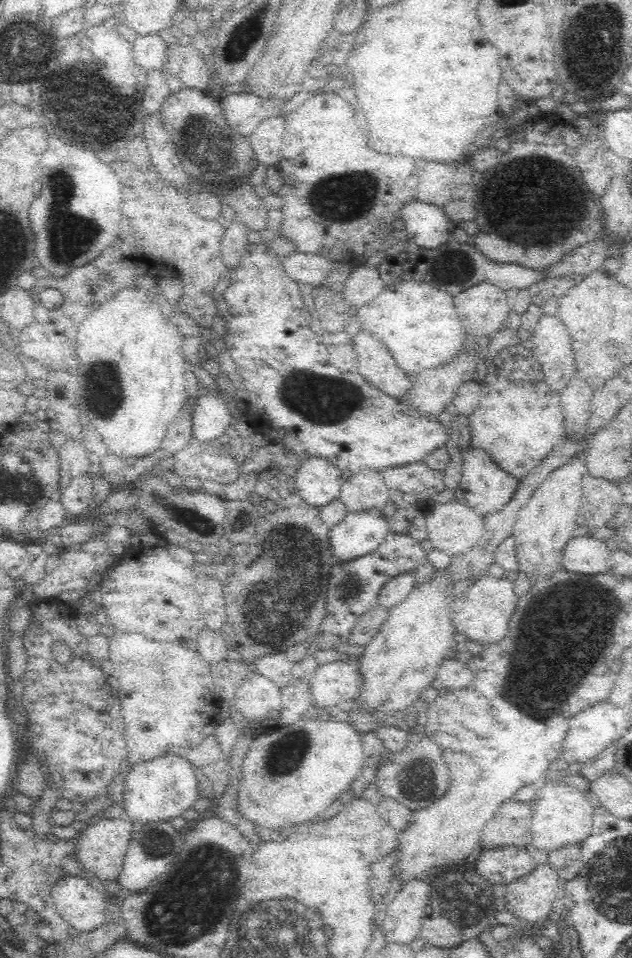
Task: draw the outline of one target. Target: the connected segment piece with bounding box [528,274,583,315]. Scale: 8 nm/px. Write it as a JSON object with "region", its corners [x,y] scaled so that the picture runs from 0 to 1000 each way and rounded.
{"region":[[[918,286],[900,287],[897,291],[867,289],[859,293],[837,299],[842,315],[851,318],[859,327],[880,329],[884,323],[884,311],[900,300],[908,299],[922,291]]]}

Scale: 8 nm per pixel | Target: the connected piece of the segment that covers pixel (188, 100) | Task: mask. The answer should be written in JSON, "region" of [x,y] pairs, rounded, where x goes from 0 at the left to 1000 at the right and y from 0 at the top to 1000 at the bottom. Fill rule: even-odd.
{"region":[[[277,89],[255,112],[253,121],[258,133],[274,145],[280,165],[301,186],[302,194],[318,200],[343,205],[354,203],[373,191],[389,189],[402,175],[411,173],[408,162],[396,152],[396,144],[361,130],[340,98]]]}

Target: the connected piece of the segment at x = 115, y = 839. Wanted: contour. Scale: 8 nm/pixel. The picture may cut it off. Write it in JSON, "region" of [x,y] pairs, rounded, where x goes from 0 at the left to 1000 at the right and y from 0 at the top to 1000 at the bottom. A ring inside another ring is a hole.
{"region":[[[191,850],[177,855],[161,855],[147,861],[136,863],[125,875],[120,876],[123,896],[128,906],[136,914],[142,914],[160,926],[184,921],[188,910],[193,908],[203,883],[215,867],[215,861],[206,853]]]}

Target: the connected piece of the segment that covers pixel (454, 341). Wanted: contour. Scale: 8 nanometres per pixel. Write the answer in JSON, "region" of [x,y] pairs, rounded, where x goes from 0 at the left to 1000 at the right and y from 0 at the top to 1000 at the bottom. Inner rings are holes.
{"region":[[[644,292],[614,297],[582,317],[570,319],[566,332],[579,344],[604,353],[642,390],[690,384],[744,358],[737,341],[722,326],[718,310],[674,294]]]}

